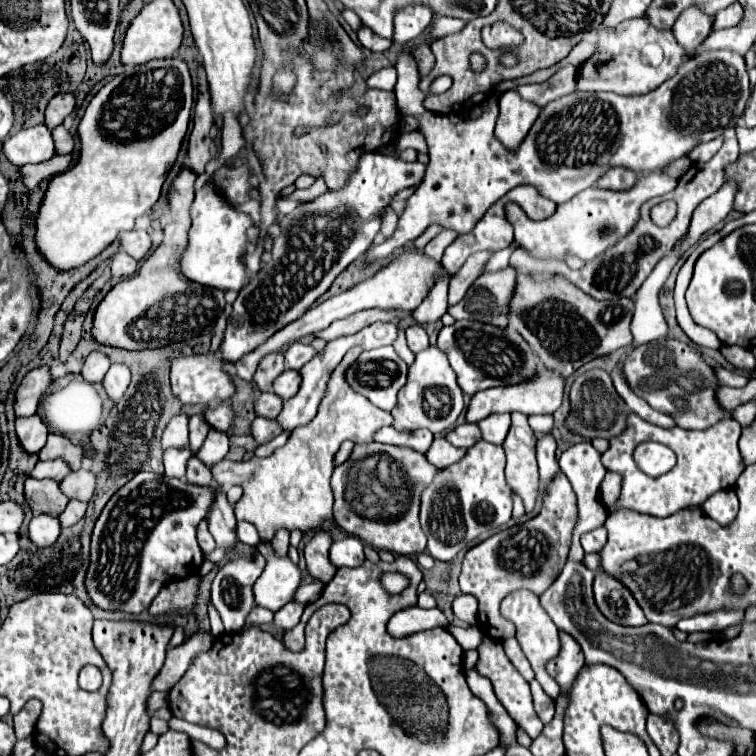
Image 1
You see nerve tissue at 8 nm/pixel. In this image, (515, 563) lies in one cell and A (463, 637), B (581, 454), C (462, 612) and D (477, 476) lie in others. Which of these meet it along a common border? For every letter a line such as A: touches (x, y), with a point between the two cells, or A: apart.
A: touches (479, 629)
B: touches (576, 512)
C: touches (477, 604)
D: touches (490, 534)

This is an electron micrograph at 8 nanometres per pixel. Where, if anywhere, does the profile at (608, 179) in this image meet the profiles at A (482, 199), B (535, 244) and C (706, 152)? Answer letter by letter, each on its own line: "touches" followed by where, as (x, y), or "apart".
A: touches (617, 166)
B: touches (617, 189)
C: apart

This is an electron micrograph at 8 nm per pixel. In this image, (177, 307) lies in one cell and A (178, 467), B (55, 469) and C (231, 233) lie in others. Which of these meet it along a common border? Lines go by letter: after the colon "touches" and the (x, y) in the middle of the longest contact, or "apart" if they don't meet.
A: apart
B: apart
C: touches (185, 247)

